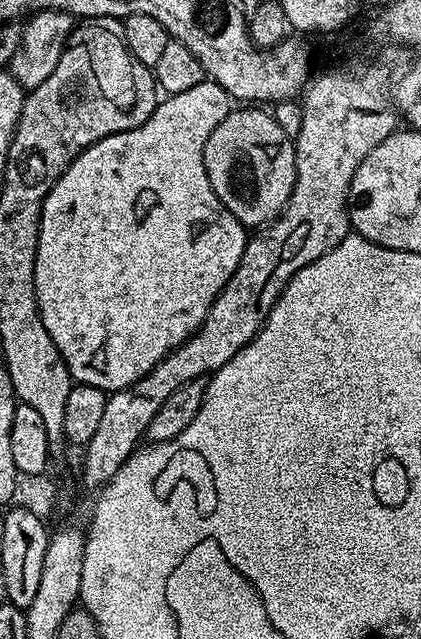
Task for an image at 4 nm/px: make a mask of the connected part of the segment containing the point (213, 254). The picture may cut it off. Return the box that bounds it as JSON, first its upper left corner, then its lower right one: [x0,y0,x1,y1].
[35,78,247,394]

